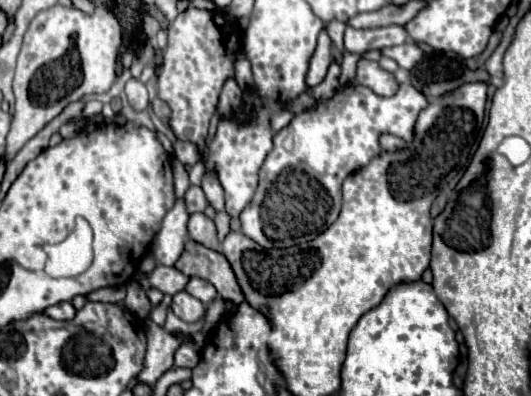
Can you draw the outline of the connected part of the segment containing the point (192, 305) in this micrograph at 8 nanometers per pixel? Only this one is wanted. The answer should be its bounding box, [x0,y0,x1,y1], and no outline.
[170,291,206,321]

